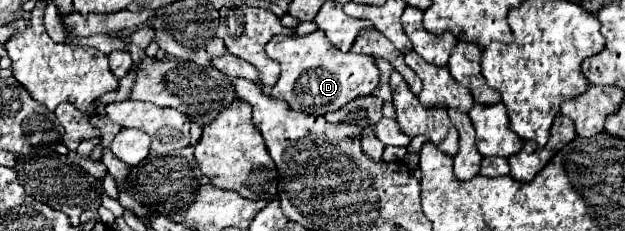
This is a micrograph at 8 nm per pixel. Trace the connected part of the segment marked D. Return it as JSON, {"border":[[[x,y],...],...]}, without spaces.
{"border":[[[314,30],[308,36],[274,36],[266,44],[266,54],[282,66],[280,78],[270,94],[286,100],[294,110],[312,116],[324,116],[358,96],[368,96],[380,80],[380,72],[372,56],[354,52],[342,54],[328,42],[322,30]]]}

